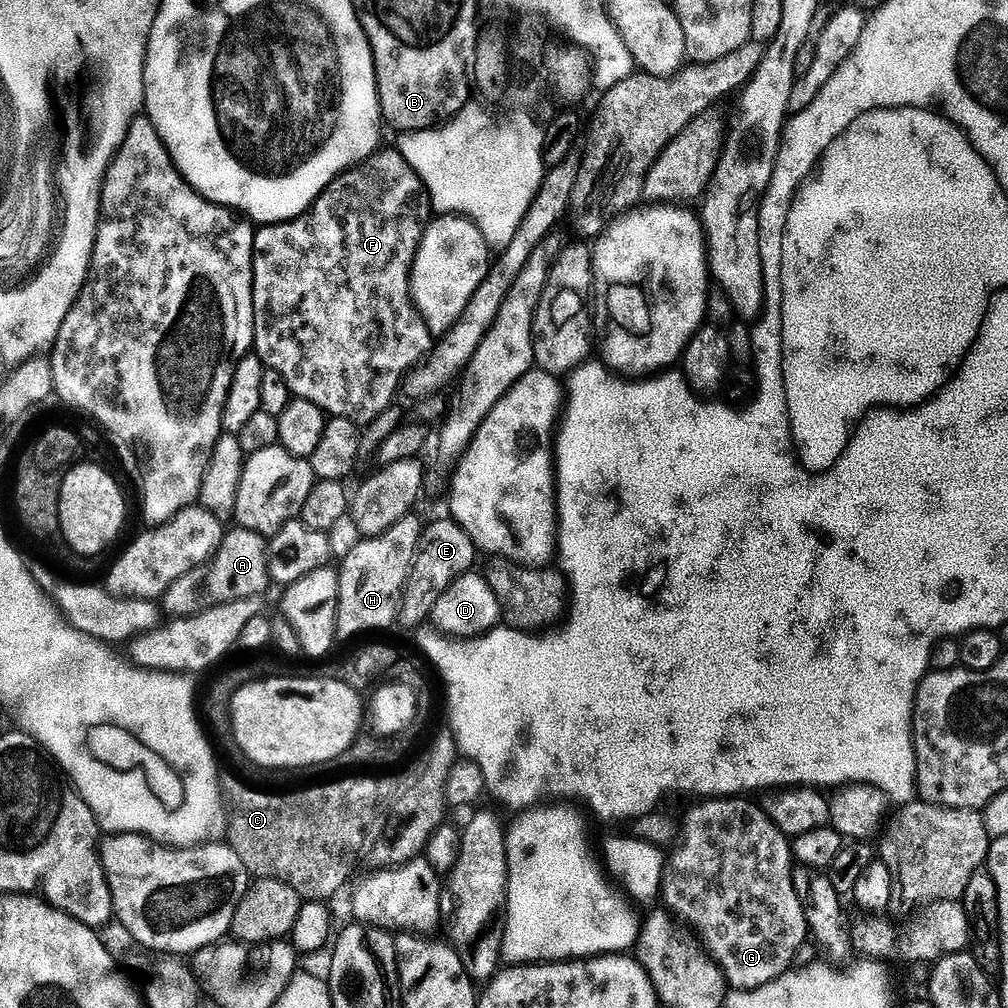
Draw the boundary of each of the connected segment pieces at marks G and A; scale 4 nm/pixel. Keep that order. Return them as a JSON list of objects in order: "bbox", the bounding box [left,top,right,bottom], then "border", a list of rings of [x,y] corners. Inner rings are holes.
[{"bbox":[662,798,810,991],"border":[[[704,798],[684,816],[679,836],[671,849],[672,857],[664,864],[662,885],[663,907],[681,925],[694,933],[705,952],[724,972],[729,989],[754,991],[774,982],[796,964],[800,947],[810,933],[805,901],[796,884],[776,868],[775,856],[792,856],[789,837],[778,830],[763,807],[751,804],[748,798]]]},{"bbox":[162,526,272,618],"border":[[[232,526],[224,533],[224,541],[220,543],[216,553],[199,568],[191,568],[178,582],[174,582],[165,590],[162,597],[162,612],[168,618],[183,618],[185,616],[197,616],[199,612],[210,610],[219,604],[229,604],[239,600],[252,600],[261,597],[264,591],[270,587],[272,579],[268,569],[269,541],[262,534],[254,530],[246,530],[239,526]]]}]

